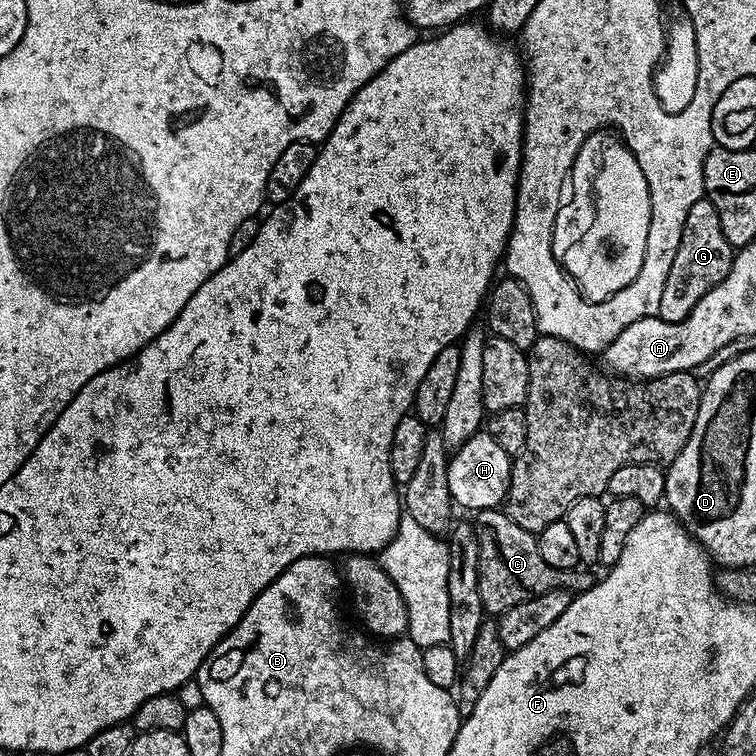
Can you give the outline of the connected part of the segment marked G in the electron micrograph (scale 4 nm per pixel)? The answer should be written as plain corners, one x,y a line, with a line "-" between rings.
707,198
694,202
694,206
690,206
690,214
686,214
686,226
682,226
682,242
678,242
678,255
674,257
674,263
670,265
670,275
666,277
666,282
662,286
662,298
658,301
658,316
662,322
682,322
690,314
690,310
694,310
694,306
698,306
698,302
702,302
702,298
706,294
710,294
710,290
714,290
714,286
718,286
726,278
726,274
730,274
730,266
734,249
730,242
726,242
726,234
722,234
722,222
718,222
718,210
712,205

